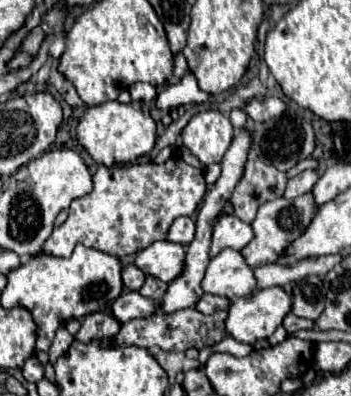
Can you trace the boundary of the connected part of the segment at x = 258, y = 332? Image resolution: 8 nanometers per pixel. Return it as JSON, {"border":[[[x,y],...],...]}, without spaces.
{"border":[[[273,286],[273,288],[265,288],[261,292],[255,292],[251,296],[243,296],[243,298],[237,298],[231,308],[229,308],[229,318],[225,322],[225,328],[227,332],[239,340],[239,342],[245,342],[245,344],[255,344],[257,340],[263,340],[263,338],[269,338],[277,326],[281,326],[283,318],[291,312],[291,304],[293,304],[293,298],[291,294],[287,294],[281,286]]]}

